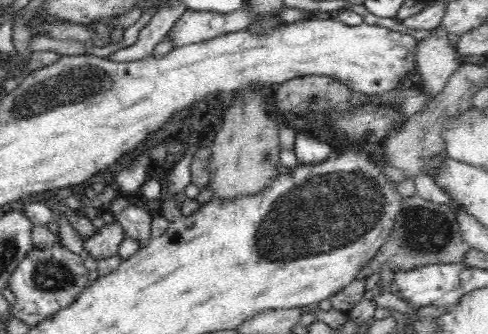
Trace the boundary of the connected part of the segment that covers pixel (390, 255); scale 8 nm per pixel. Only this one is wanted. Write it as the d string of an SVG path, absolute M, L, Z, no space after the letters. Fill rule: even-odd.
M416 193L402 201L402 211L396 215L394 229L390 231L378 253L366 263L357 279L366 279L374 273L387 270L398 273L430 264L462 262L470 250L470 245L460 231L454 210L446 204L427 201Z

